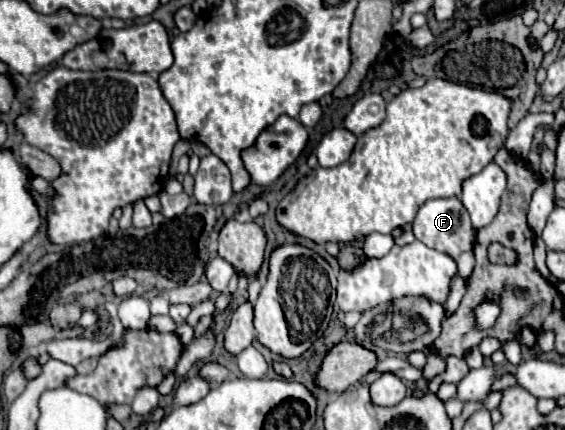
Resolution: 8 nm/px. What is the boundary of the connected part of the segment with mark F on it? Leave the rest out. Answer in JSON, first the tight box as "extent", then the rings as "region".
{"extent":[413,198,473,258],"region":[[[445,198],[445,200],[429,200],[425,202],[415,220],[413,220],[413,232],[415,238],[421,240],[423,244],[427,244],[429,248],[435,248],[439,252],[445,252],[453,258],[457,258],[461,252],[473,250],[473,226],[471,226],[471,218],[469,212],[465,210],[465,206],[461,204],[459,198]]]}

